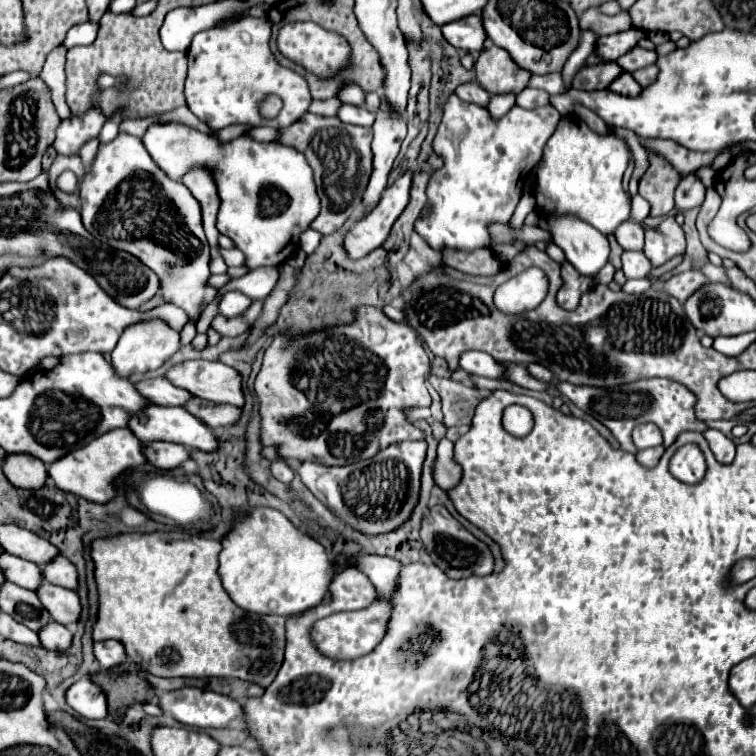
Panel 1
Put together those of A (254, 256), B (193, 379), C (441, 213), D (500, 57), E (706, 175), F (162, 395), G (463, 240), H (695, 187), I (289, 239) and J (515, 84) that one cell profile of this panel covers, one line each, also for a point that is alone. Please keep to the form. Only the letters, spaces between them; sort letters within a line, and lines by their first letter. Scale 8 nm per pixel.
A I
B
C G
D J
E
F
H

